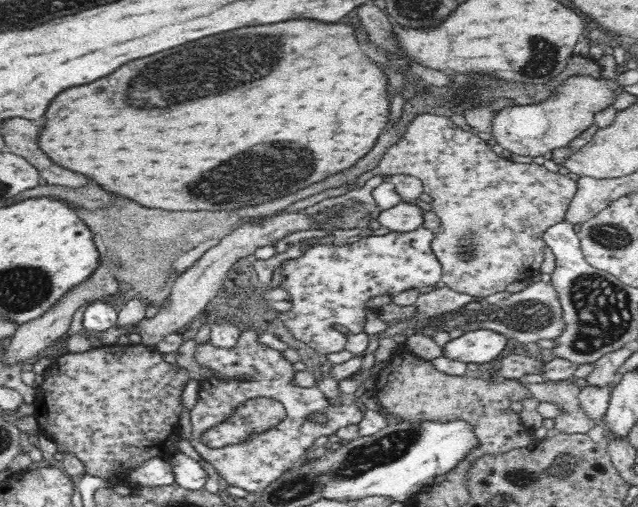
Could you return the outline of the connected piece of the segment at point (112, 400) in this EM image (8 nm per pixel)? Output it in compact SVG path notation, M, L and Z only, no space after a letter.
M110 344L109 346L101 345L98 348L90 348L88 351L80 353L62 353L62 355L56 357L48 369L44 372L43 383L35 388L37 395L35 402L34 416L37 421L37 425L43 431L44 435L49 439L55 441L57 445L57 457L60 457L63 452L73 453L84 465L86 466L85 474L108 479L114 477L116 485L127 481L130 471L140 467L139 465L148 458L160 458L168 460L171 455L174 455L178 450L177 443L182 439L179 430L179 415L182 411L181 394L188 381L192 378L192 374L184 367L172 366L164 360L162 353L160 353L155 347L145 346L144 344Z

